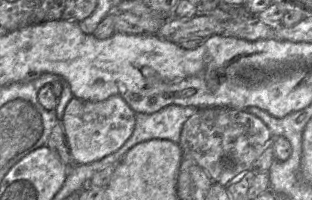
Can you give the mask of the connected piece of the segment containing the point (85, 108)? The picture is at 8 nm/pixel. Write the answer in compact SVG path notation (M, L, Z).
M118 95L99 102L84 101L73 97L59 122L64 129L74 164L89 164L117 151L132 135L136 114Z

